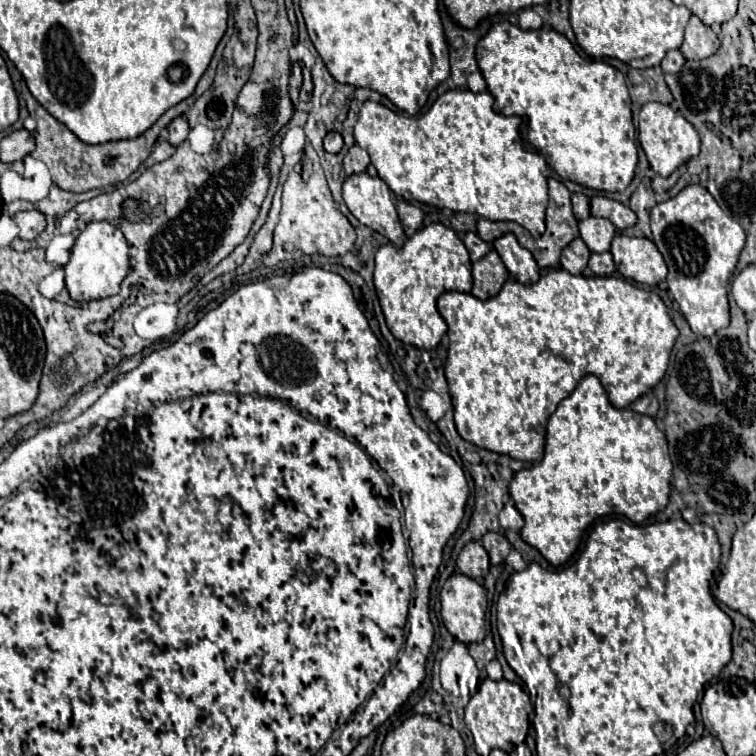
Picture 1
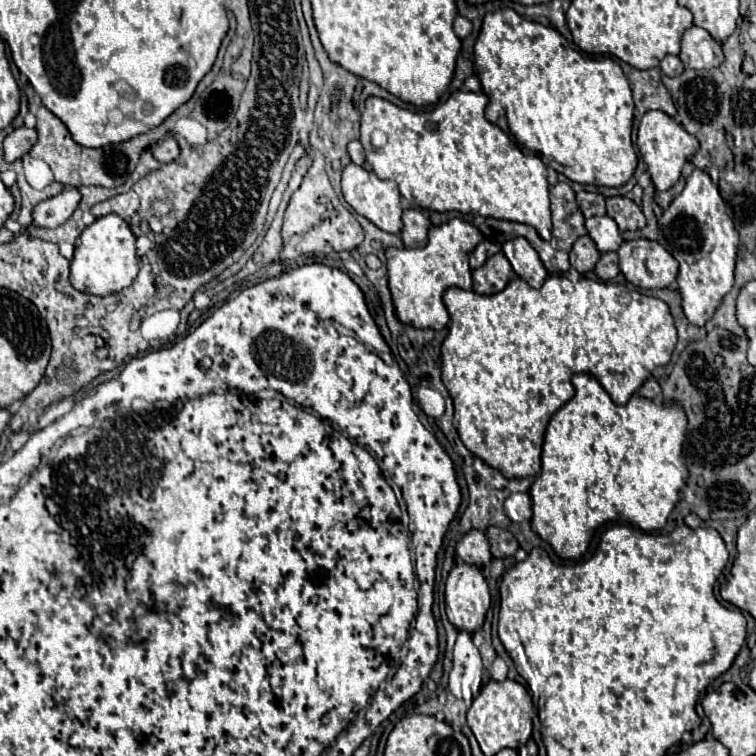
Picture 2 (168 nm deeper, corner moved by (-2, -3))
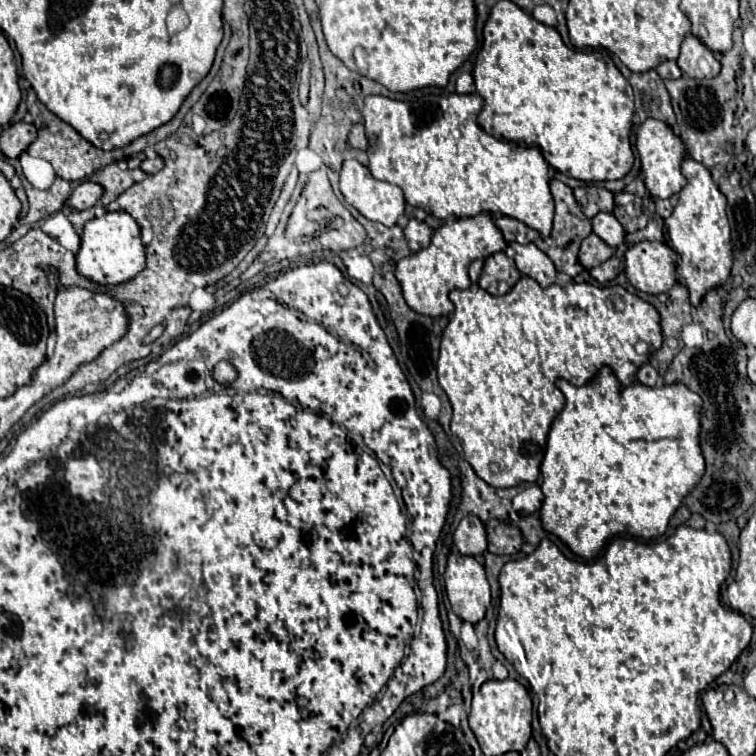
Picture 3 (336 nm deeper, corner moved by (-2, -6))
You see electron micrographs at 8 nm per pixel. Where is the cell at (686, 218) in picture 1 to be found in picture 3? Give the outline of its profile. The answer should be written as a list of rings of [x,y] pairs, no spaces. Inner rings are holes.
[[[686,157],[682,163],[682,173],[688,183],[682,187],[678,203],[672,215],[666,219],[666,229],[672,249],[680,255],[676,269],[678,277],[688,287],[690,303],[698,307],[710,289],[728,283],[732,271],[732,239],[730,223],[726,219],[726,197],[712,181],[710,171],[692,157]]]

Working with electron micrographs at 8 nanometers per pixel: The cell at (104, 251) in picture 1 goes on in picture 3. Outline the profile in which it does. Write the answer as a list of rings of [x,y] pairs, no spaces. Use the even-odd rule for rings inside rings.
[[[108,211],[102,217],[96,217],[84,225],[82,243],[76,253],[76,271],[78,275],[94,281],[98,285],[120,285],[128,279],[134,279],[144,263],[144,245],[140,241],[140,227],[126,211]]]

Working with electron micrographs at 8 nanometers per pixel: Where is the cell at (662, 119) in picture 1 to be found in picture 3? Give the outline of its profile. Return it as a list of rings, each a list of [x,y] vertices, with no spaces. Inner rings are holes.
[[[646,119],[640,129],[636,131],[636,149],[642,161],[642,173],[646,189],[652,197],[668,199],[670,195],[678,193],[682,185],[686,185],[686,177],[680,173],[680,165],[686,157],[686,147],[678,135],[672,133],[672,129],[658,119]]]

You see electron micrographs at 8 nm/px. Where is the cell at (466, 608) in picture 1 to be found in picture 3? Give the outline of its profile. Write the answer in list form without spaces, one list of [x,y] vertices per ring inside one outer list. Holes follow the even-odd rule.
[[[452,551],[444,573],[446,595],[452,611],[472,625],[482,621],[490,605],[490,585],[484,567],[474,559]]]

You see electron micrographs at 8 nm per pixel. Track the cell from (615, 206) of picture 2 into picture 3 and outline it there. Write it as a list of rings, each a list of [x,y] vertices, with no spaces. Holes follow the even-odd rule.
[[[616,193],[614,197],[614,217],[620,221],[626,233],[634,233],[638,229],[644,229],[648,219],[642,209],[642,199],[632,195],[632,193]]]

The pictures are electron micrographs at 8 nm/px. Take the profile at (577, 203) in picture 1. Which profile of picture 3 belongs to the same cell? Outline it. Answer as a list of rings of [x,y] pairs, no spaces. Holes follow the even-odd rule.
[[[584,185],[584,187],[576,187],[574,189],[574,195],[576,195],[576,201],[580,203],[582,207],[582,213],[592,219],[594,215],[598,213],[612,213],[614,209],[614,195],[600,187],[600,185]]]

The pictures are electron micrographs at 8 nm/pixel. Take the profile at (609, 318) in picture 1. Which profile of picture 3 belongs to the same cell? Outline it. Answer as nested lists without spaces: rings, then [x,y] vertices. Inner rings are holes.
[[[522,277],[512,287],[512,291],[508,291],[506,295],[492,297],[484,289],[480,289],[480,287],[474,289],[472,287],[472,289],[466,289],[466,291],[454,289],[450,293],[450,301],[454,303],[454,313],[452,313],[452,319],[450,319],[448,327],[442,333],[440,359],[436,363],[436,367],[438,367],[438,383],[446,391],[450,403],[452,403],[452,409],[454,409],[454,415],[452,415],[452,433],[460,439],[466,461],[472,465],[472,469],[476,471],[476,475],[482,477],[492,487],[516,487],[518,483],[524,483],[524,481],[534,483],[538,479],[538,475],[540,475],[540,463],[542,463],[542,457],[544,457],[544,451],[546,451],[546,437],[548,437],[552,419],[562,411],[562,407],[566,403],[562,391],[558,387],[554,387],[556,379],[564,377],[566,381],[570,381],[574,385],[586,385],[586,383],[590,383],[600,373],[602,367],[610,367],[612,373],[616,375],[616,379],[620,381],[620,387],[624,389],[624,387],[628,387],[628,385],[632,385],[636,381],[638,369],[648,361],[648,357],[638,355],[634,351],[634,345],[638,343],[638,339],[650,343],[652,349],[660,349],[662,347],[662,325],[660,325],[660,317],[658,317],[658,311],[654,309],[654,305],[650,305],[644,299],[640,299],[638,295],[628,293],[620,285],[590,285],[590,283],[558,285],[558,283],[554,283],[554,285],[546,287],[546,289],[542,289],[534,279]]]

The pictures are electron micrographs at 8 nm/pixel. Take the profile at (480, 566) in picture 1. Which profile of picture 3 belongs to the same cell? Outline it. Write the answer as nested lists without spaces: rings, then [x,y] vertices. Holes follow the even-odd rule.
[[[468,515],[460,521],[454,533],[454,547],[470,557],[478,557],[486,551],[486,529],[478,517]]]

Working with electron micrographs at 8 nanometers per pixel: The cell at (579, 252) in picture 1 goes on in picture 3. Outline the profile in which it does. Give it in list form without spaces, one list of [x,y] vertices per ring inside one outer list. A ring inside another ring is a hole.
[[[594,233],[588,235],[582,245],[580,245],[580,253],[578,253],[578,259],[580,259],[580,265],[584,269],[592,269],[592,267],[598,267],[600,263],[604,263],[606,259],[610,259],[614,255],[614,247],[608,247],[600,237],[596,237]]]

